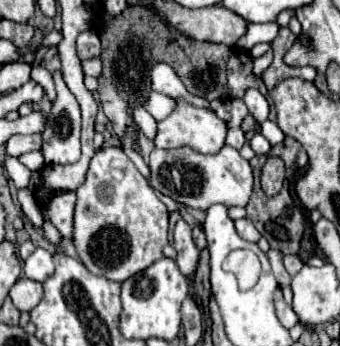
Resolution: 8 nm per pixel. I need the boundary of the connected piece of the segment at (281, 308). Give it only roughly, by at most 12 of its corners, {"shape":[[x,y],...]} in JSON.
{"shape":[[276,294],[276,314],[284,328],[298,324],[296,312]]}

